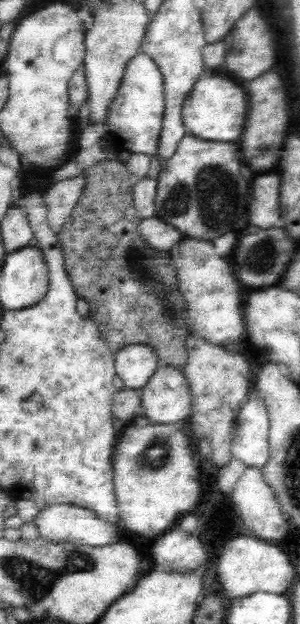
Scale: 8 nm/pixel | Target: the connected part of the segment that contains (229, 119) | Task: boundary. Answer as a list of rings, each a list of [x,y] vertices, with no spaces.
[[[211,71],[203,73],[203,75],[196,81],[196,84],[193,86],[192,91],[189,92],[188,96],[185,98],[183,109],[182,109],[182,120],[184,121],[185,129],[188,131],[188,133],[193,133],[195,137],[201,137],[201,139],[209,139],[209,141],[235,141],[235,139],[239,139],[239,137],[241,137],[241,134],[243,133],[243,123],[245,123],[246,120],[245,117],[247,117],[247,113],[248,113],[247,95],[245,95],[245,91],[243,91],[243,87],[239,87],[239,85],[237,85],[235,81],[231,81],[231,79],[227,79],[227,77],[223,77],[223,75],[207,75],[207,73],[211,73]]]

